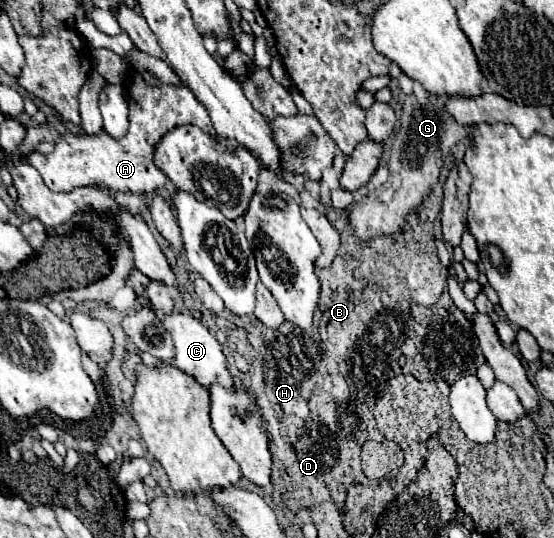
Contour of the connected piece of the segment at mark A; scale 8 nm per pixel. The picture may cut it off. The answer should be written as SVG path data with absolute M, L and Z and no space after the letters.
M134 72L128 82L130 94L130 128L128 134L120 140L112 140L106 132L100 136L80 136L70 134L58 118L47 119L50 128L62 132L64 140L56 142L54 152L40 154L32 152L28 156L18 156L18 160L26 160L26 164L34 166L44 184L52 192L70 192L80 186L98 186L116 192L132 192L132 194L150 194L156 188L162 188L168 178L162 170L154 166L154 148L160 138L180 124L196 124L204 132L216 136L210 116L189 88L176 88L162 84L150 72Z

